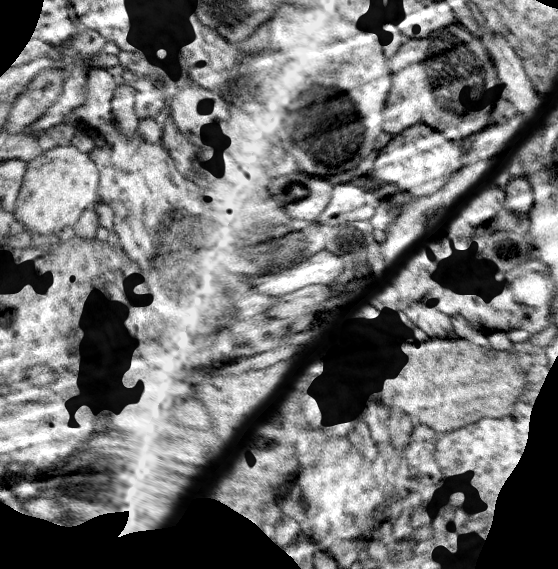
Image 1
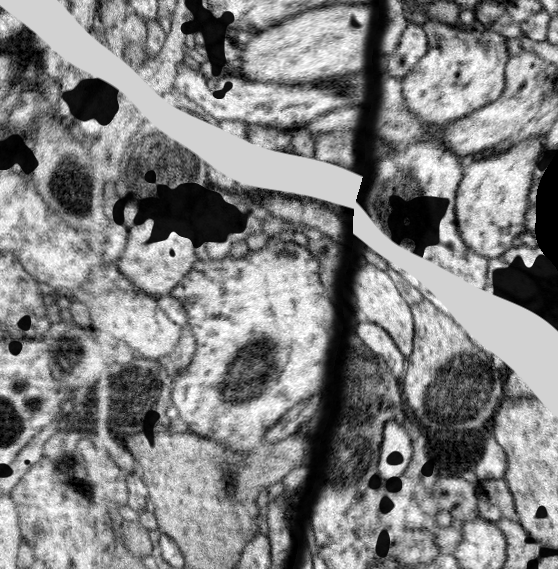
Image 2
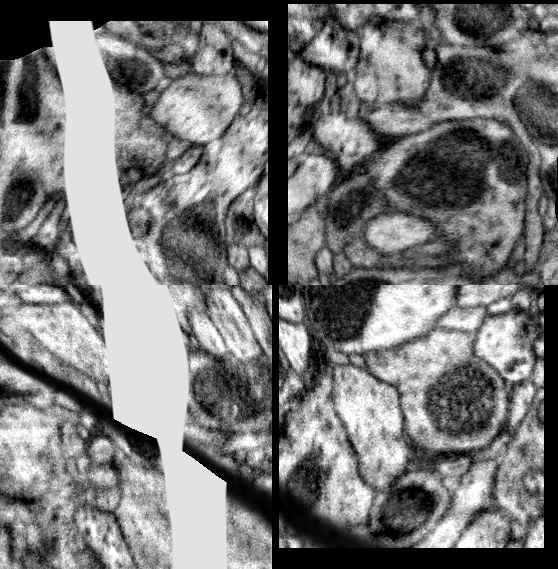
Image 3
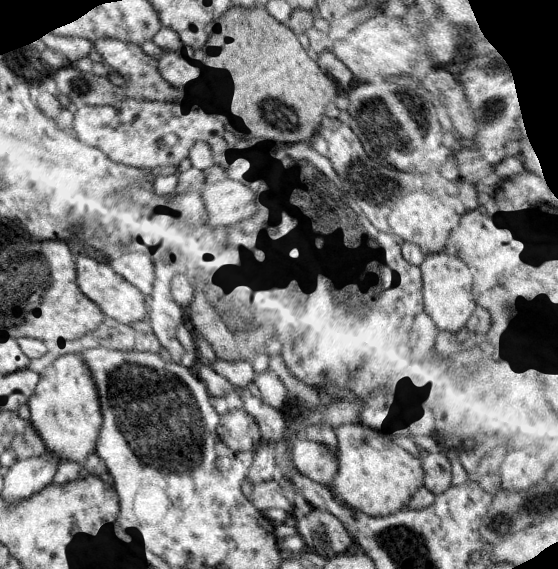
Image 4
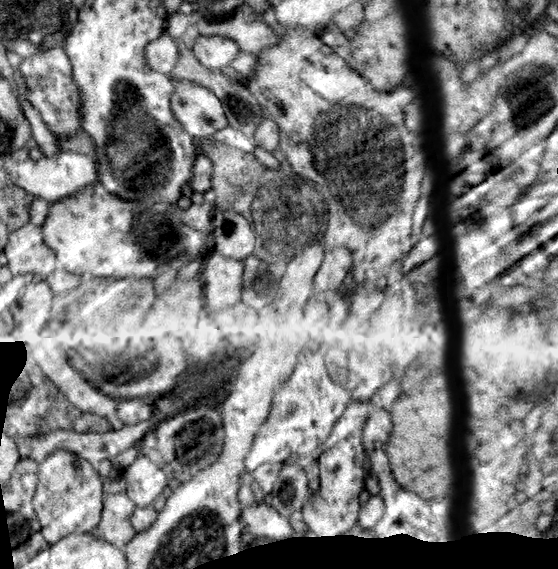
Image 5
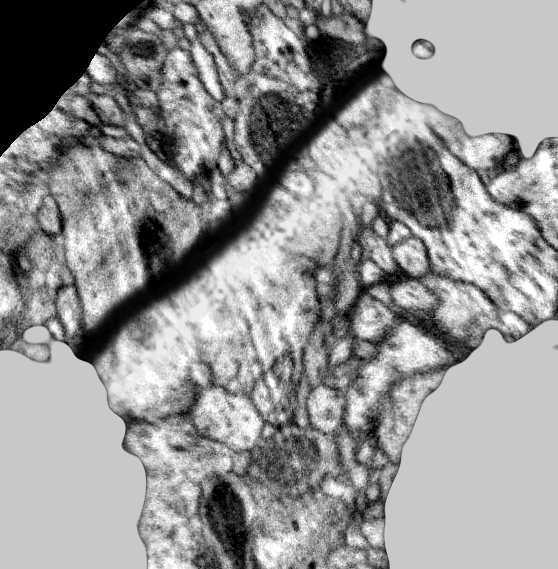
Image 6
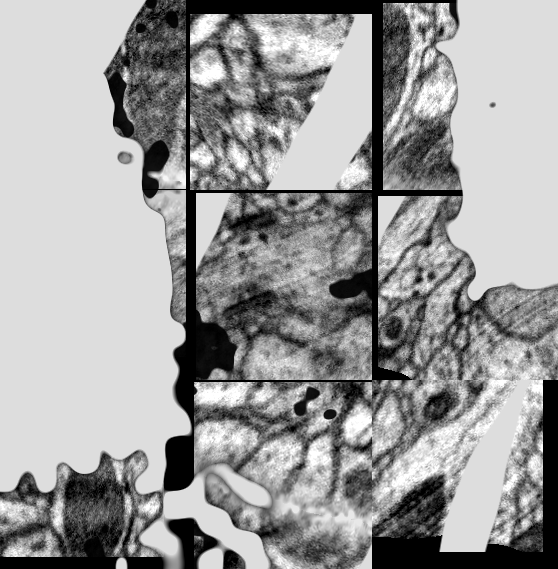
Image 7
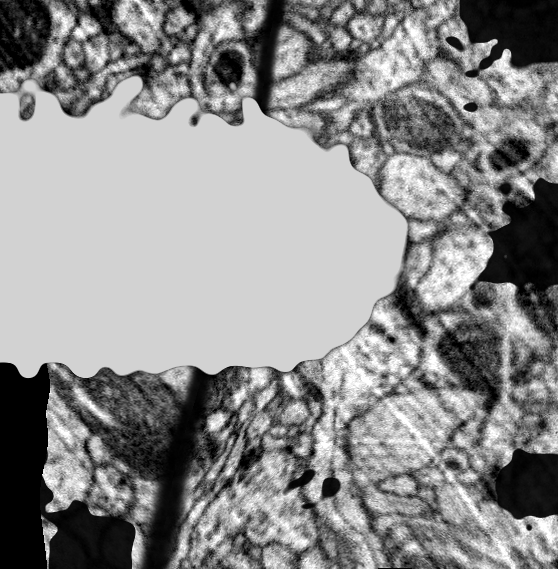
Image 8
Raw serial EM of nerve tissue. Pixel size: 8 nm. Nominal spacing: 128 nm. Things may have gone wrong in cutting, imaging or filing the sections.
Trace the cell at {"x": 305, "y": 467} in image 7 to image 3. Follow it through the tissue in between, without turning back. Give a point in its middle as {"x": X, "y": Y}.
{"x": 295, "y": 343}

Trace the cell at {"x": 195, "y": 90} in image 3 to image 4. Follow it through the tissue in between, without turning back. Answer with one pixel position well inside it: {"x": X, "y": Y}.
{"x": 377, "y": 474}

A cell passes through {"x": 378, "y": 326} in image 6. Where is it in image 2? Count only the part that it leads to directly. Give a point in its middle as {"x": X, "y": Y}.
{"x": 333, "y": 148}

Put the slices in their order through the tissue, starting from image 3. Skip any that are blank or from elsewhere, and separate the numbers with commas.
3, 1, 5, 7, 4, 6, 2, 8

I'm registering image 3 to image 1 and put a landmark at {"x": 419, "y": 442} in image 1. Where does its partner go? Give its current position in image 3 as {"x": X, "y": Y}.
{"x": 101, "y": 511}

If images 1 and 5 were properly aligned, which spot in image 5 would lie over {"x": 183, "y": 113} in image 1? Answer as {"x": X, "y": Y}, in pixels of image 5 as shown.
{"x": 201, "y": 85}

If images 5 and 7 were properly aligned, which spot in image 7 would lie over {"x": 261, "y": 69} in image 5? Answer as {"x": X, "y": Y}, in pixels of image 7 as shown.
{"x": 241, "y": 94}

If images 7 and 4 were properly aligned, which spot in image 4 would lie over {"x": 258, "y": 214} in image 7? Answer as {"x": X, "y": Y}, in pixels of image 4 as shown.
{"x": 470, "y": 459}

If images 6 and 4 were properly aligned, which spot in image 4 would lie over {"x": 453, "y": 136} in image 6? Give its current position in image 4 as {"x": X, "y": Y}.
{"x": 80, "y": 412}

